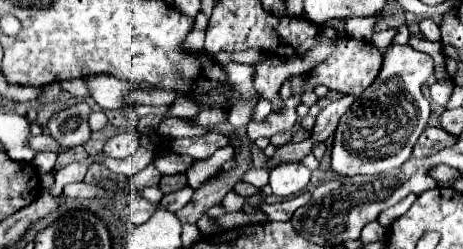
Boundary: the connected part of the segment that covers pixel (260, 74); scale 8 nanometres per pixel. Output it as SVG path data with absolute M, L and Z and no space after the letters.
M322 43L318 47L314 47L308 57L304 59L282 59L282 57L268 57L262 59L258 63L254 63L256 73L254 73L254 87L262 97L268 97L272 101L272 109L280 109L282 101L278 99L278 89L282 87L282 83L288 77L294 75L302 75L308 69L312 69L314 63L322 61L324 57L328 57L332 53L332 45L330 43Z

